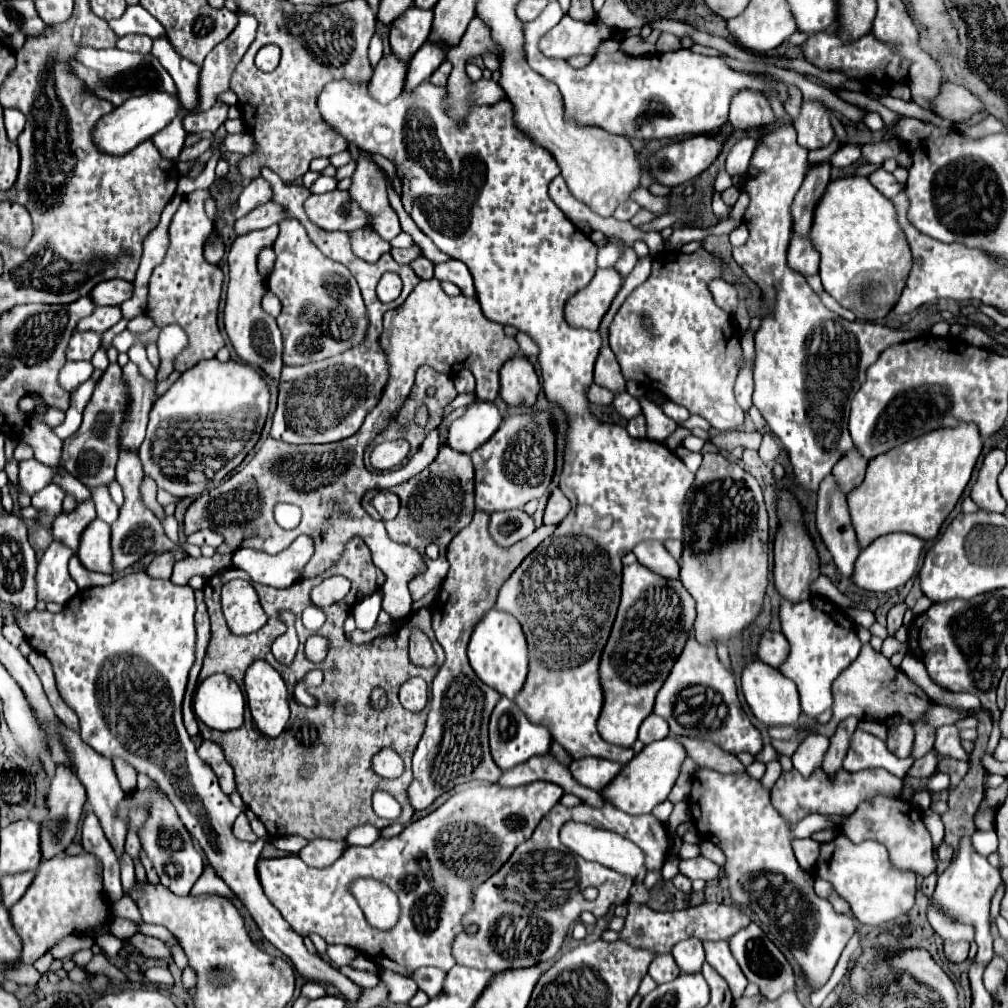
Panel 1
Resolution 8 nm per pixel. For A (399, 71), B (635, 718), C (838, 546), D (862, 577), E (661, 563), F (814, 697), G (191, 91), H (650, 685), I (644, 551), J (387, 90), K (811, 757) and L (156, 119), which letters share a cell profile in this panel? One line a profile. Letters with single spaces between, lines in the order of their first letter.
A J
B H
C
D
E I
F
G
K
L

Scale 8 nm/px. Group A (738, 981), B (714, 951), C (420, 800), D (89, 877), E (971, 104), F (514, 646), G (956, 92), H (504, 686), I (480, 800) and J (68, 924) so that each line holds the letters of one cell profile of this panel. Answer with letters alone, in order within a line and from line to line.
A B
C
D J
E G
F H
I

